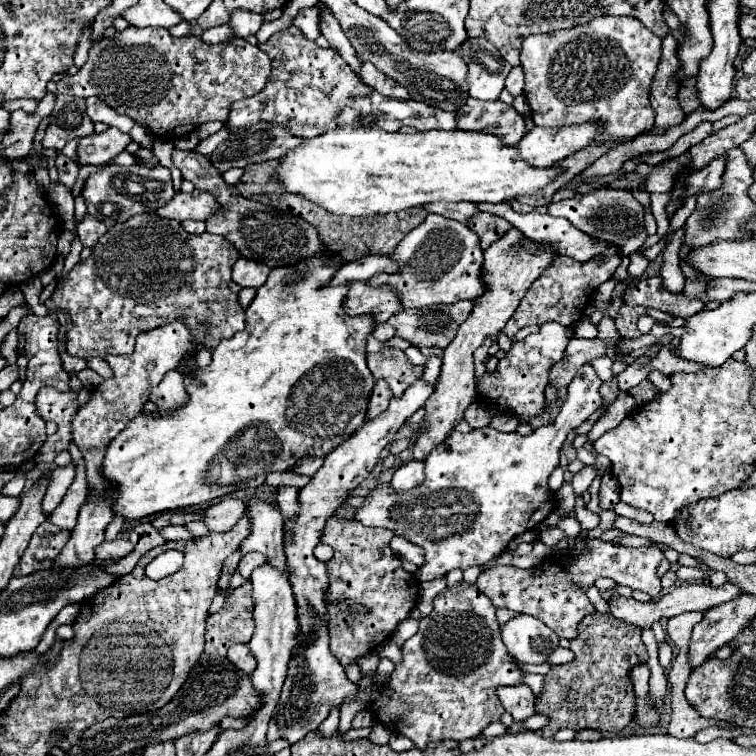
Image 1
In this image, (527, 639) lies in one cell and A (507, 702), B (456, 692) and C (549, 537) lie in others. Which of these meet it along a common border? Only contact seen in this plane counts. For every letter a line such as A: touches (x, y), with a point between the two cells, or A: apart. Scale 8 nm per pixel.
A: apart
B: touches (505, 645)
C: apart

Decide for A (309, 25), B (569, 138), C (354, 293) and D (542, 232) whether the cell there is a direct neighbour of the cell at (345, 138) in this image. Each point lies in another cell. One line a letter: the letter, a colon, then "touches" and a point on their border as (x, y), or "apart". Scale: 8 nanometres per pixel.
A: apart
B: touches (526, 162)
C: apart
D: touches (493, 203)

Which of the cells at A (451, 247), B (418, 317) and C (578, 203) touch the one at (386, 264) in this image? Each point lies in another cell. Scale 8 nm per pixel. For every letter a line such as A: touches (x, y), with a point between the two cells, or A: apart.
A: touches (396, 261)
B: apart
C: apart

